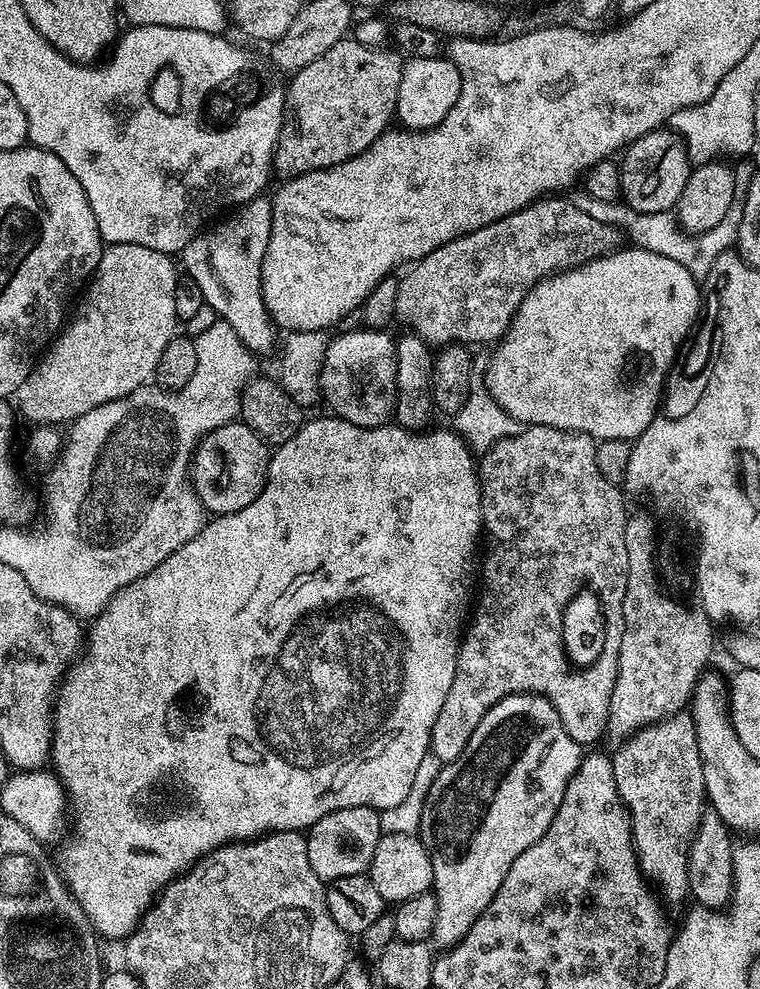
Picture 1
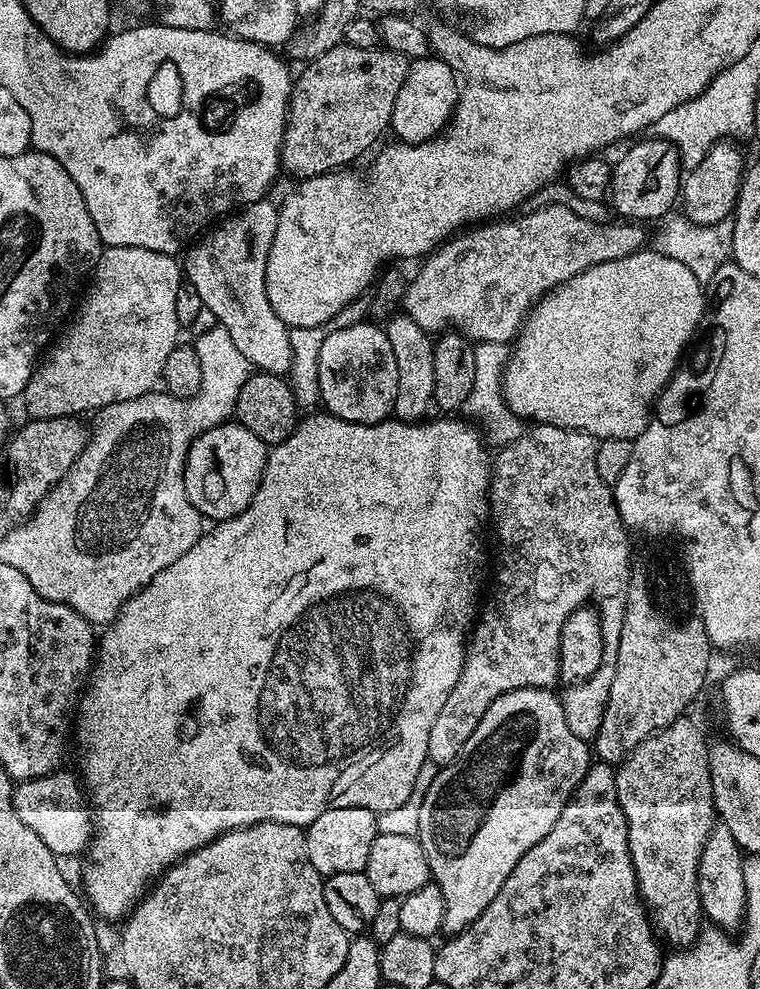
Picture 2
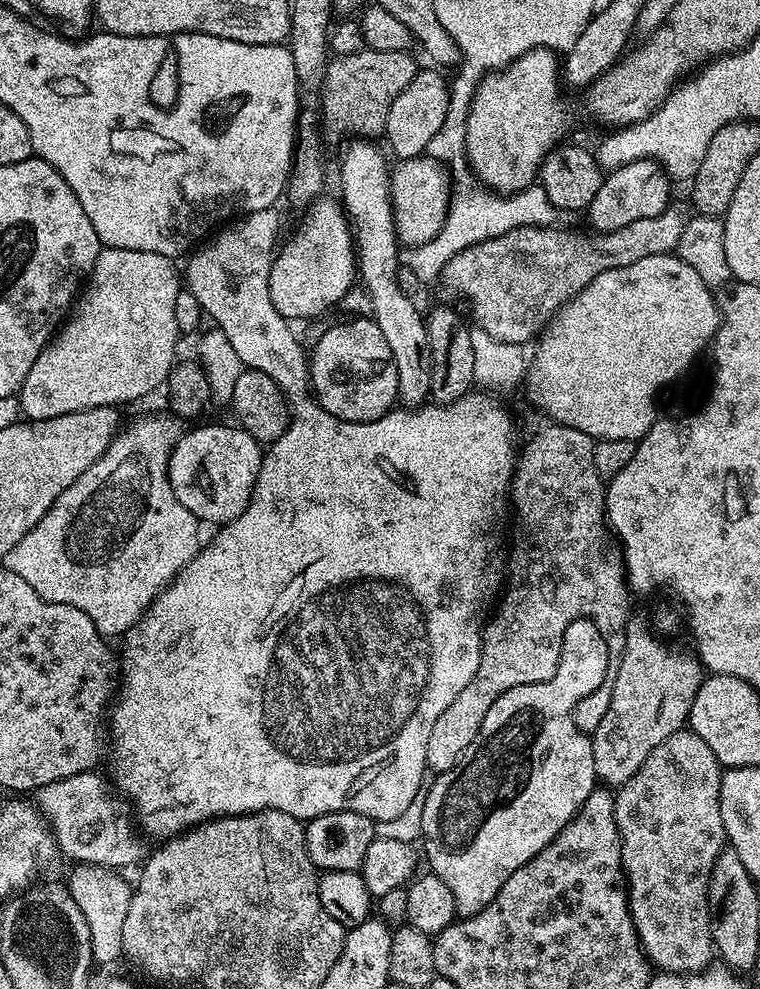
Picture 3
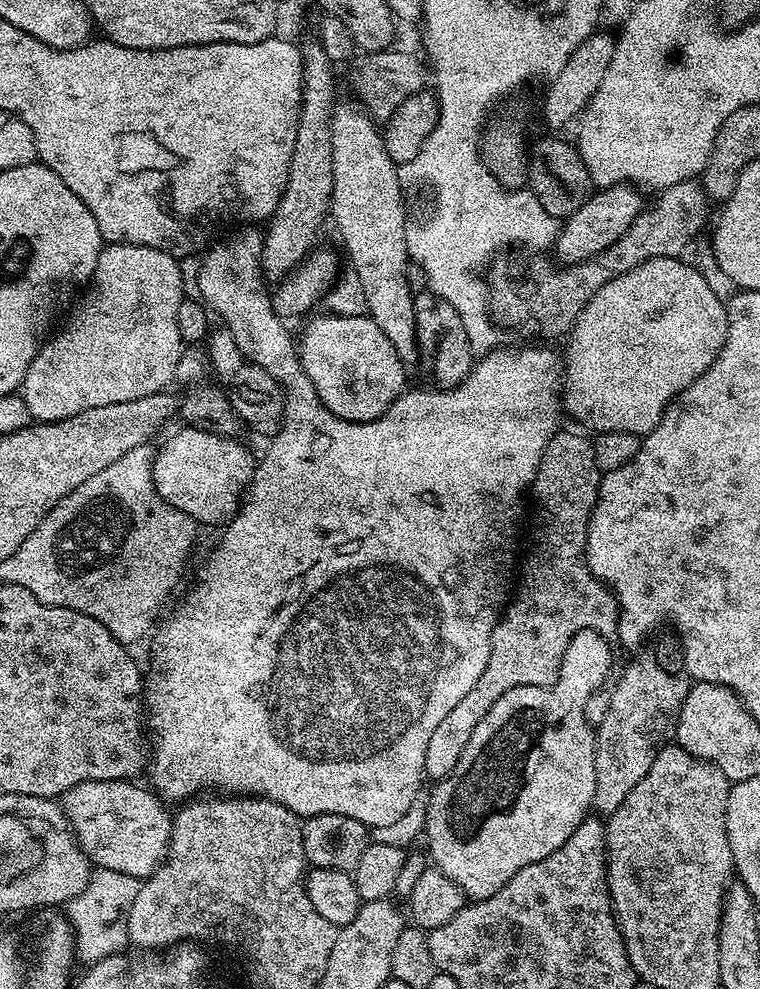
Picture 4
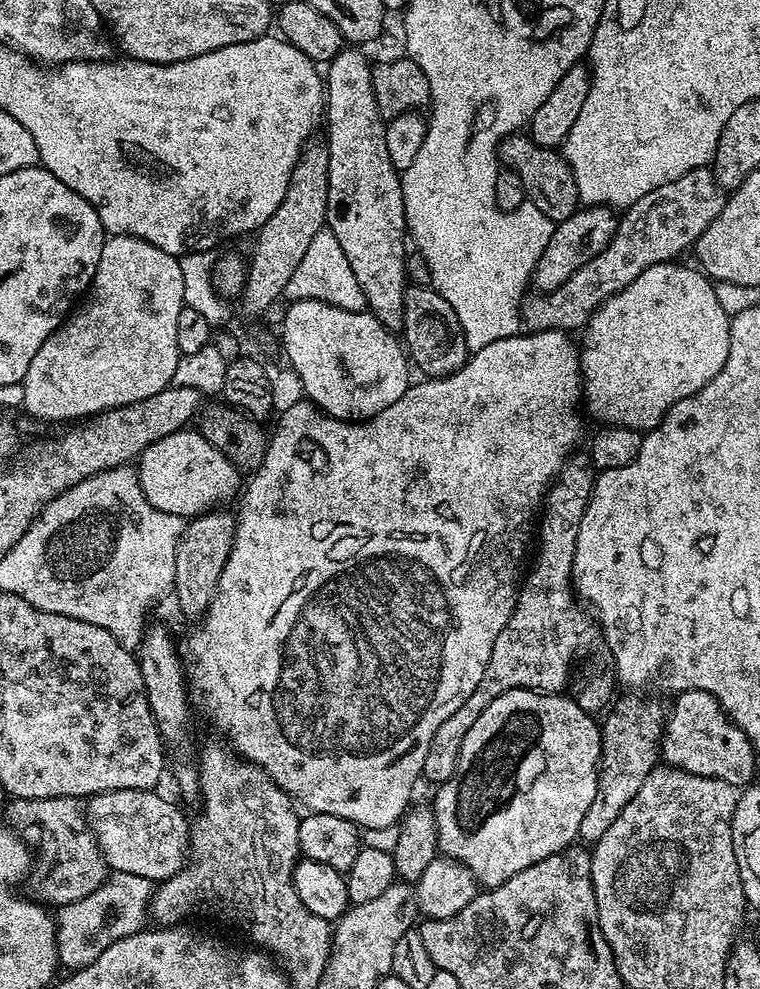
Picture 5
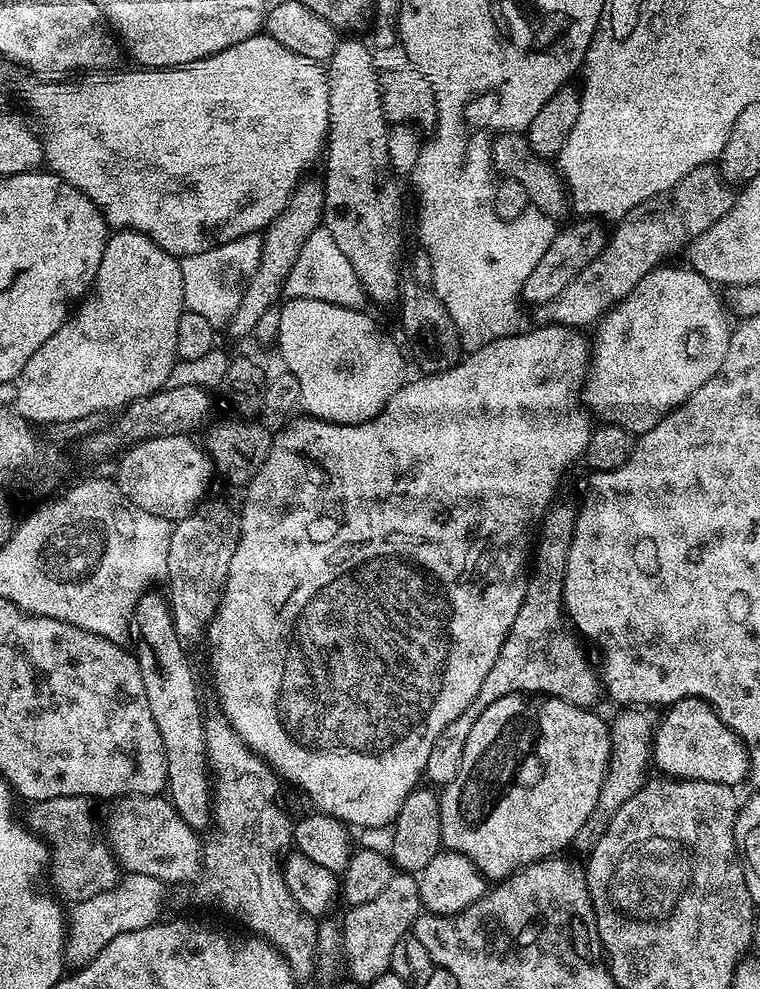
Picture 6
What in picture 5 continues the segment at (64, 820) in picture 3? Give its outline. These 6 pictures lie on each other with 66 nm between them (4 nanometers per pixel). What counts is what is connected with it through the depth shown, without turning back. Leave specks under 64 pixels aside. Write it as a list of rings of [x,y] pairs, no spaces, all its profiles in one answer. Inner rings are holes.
[[[110,790],[109,792],[99,792],[96,796],[89,796],[86,800],[86,819],[88,828],[92,832],[92,837],[96,839],[96,845],[99,846],[101,854],[104,855],[104,860],[108,863],[109,869],[112,872],[121,872],[122,874],[136,874],[141,878],[146,878],[153,882],[169,880],[174,874],[178,874],[186,866],[186,861],[190,856],[190,820],[189,817],[184,817],[180,813],[181,805],[179,803],[171,804],[164,796],[159,796],[159,791],[153,790]]]

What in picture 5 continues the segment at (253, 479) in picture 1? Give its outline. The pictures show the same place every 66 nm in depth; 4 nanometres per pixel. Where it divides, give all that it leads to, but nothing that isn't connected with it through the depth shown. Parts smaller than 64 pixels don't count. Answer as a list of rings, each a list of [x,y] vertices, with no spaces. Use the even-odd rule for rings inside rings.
[[[198,430],[175,432],[154,442],[138,457],[140,492],[158,510],[181,518],[203,516],[219,509],[232,495],[241,491],[242,473]]]

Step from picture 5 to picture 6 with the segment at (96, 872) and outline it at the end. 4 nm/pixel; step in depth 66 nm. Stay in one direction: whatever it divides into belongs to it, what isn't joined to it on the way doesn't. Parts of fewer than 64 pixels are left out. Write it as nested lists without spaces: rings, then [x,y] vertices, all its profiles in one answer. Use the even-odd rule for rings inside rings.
[[[63,796],[62,798],[50,798],[41,800],[35,805],[32,812],[30,824],[37,833],[40,833],[50,845],[50,878],[56,882],[60,890],[59,895],[77,902],[84,899],[94,898],[95,895],[110,891],[115,888],[121,879],[122,872],[118,867],[118,861],[110,847],[102,828],[96,825],[96,820],[92,817],[93,801],[86,796]]]

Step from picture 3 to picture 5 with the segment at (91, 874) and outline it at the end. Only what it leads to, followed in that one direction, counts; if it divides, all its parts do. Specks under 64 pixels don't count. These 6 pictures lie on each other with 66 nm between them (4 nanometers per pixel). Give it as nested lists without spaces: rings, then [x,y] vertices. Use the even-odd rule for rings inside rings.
[[[112,872],[108,879],[98,890],[78,902],[72,902],[63,905],[56,914],[57,921],[57,957],[59,963],[68,967],[69,971],[76,971],[85,968],[106,950],[107,946],[112,946],[114,942],[128,937],[143,929],[144,916],[146,920],[146,911],[151,905],[152,893],[154,891],[153,881],[141,878],[136,874],[122,874],[121,872]]]

